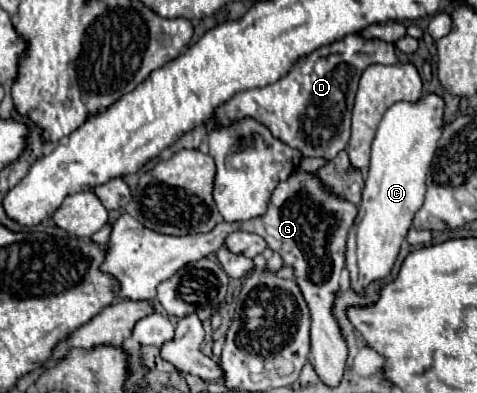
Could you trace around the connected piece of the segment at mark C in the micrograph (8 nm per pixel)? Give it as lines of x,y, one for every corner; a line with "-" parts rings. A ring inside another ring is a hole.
428,95
416,103
394,103
382,117
376,137
372,141
372,157
370,157
370,169
366,187
362,191
360,211
354,221
354,227
348,235
348,247
346,247
346,269
350,273
350,285
358,295
366,293
368,283
374,283
378,279
384,279
390,275
394,261
400,253
400,245
408,235
408,229
412,225
414,213
422,207
424,193
426,193
426,173
430,167
430,161
434,157
438,139
442,135
442,109
444,103
438,95

